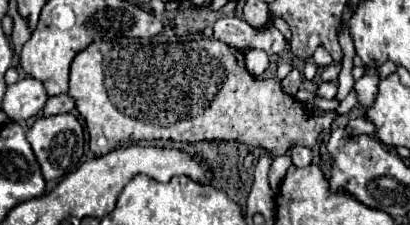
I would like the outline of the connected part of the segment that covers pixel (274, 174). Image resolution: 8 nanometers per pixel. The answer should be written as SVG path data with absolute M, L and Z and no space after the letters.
M288 149L284 155L281 155L274 160L268 175L269 184L274 193L279 191L280 185L291 164L290 149Z

